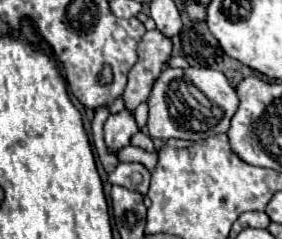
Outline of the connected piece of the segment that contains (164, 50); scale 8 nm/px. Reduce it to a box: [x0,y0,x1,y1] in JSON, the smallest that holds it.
[123,29,173,111]

